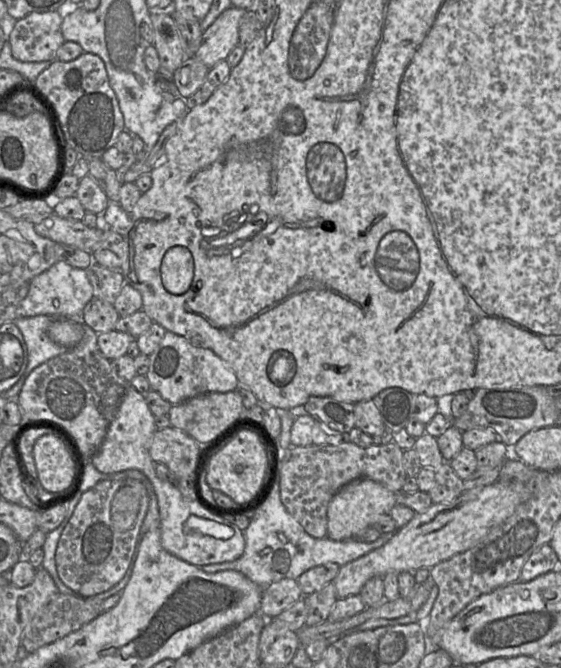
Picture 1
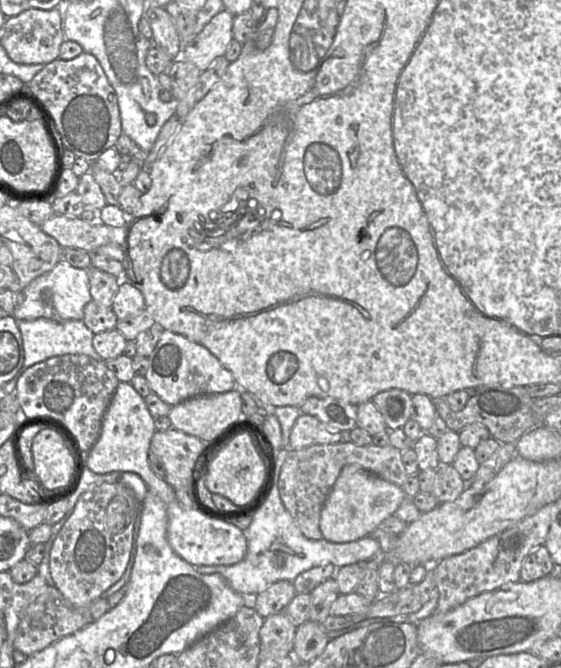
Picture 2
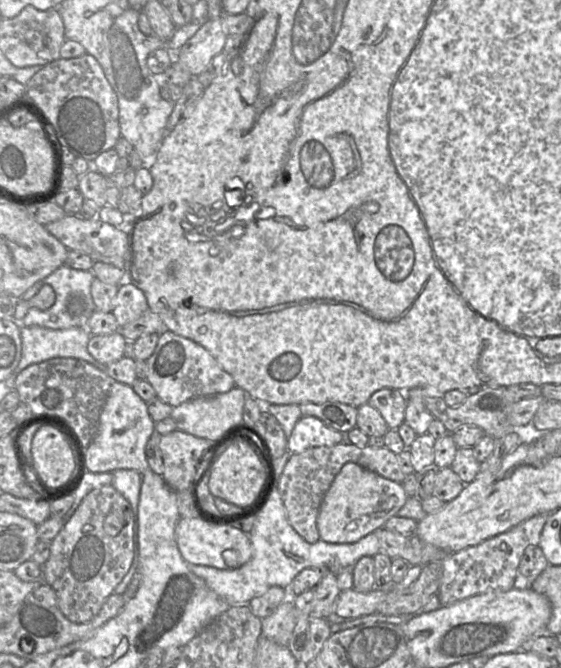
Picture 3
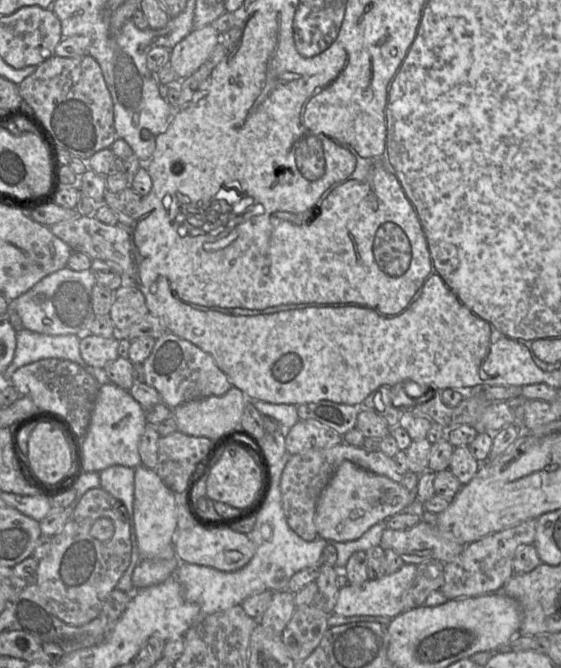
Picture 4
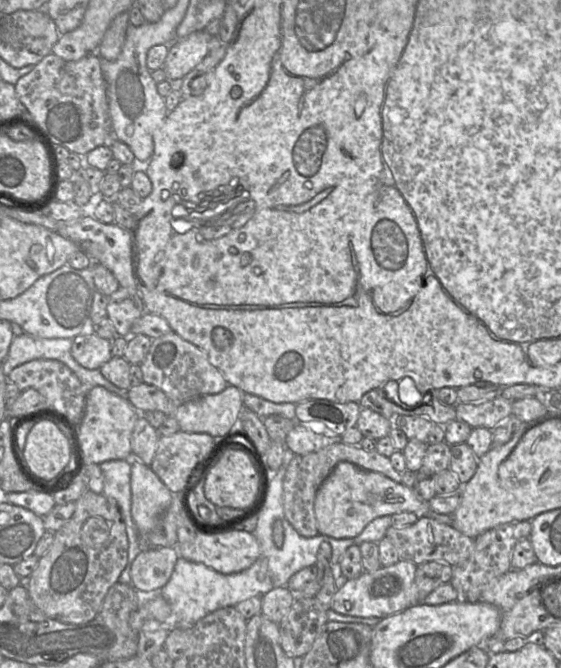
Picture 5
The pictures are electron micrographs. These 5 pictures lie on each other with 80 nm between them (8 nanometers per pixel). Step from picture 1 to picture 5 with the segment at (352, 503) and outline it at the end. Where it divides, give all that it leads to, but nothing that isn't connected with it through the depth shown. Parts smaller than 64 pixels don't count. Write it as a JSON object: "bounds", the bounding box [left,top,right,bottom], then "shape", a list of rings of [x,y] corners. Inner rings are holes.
{"bounds":[314,462,429,539],"shape":[[[350,462],[338,463],[317,490],[314,513],[318,533],[336,539],[359,535],[375,518],[413,512],[418,517],[429,513],[429,502],[420,498],[413,488],[397,483],[387,476],[363,470]]]}

